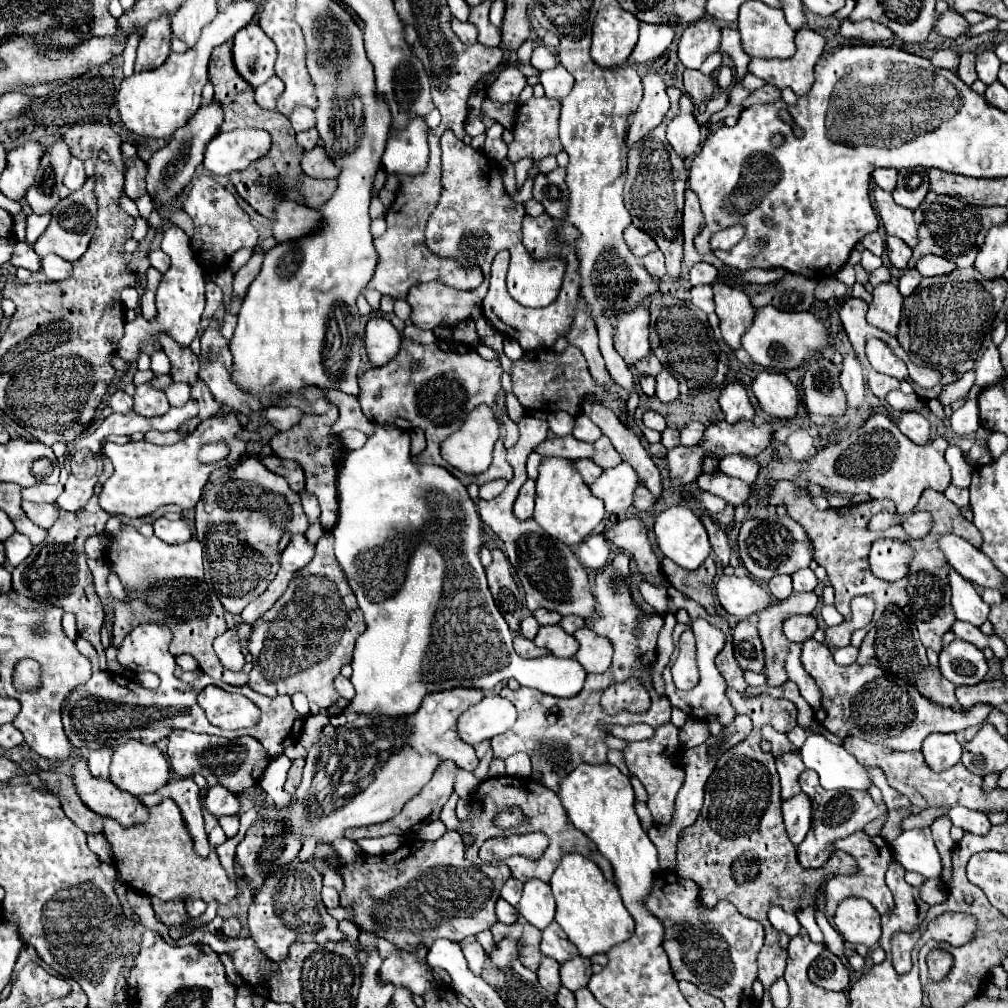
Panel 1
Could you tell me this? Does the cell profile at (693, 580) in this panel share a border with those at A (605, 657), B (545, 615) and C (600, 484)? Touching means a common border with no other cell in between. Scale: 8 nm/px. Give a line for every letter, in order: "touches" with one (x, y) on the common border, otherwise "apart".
A: apart
B: apart
C: apart

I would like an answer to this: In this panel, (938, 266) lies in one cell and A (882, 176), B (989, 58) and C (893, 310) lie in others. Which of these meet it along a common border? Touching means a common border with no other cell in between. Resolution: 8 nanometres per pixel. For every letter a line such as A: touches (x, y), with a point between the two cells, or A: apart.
A: apart
B: apart
C: apart

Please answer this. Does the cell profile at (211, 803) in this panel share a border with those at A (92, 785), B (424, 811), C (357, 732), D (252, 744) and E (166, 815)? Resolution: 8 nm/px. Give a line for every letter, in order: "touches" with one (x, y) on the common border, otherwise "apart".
A: apart
B: apart
C: apart
D: touches (225, 787)
E: apart

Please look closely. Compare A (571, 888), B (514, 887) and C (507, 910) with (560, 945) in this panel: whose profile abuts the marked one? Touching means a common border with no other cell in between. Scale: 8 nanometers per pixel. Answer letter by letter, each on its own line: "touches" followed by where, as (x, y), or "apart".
A: touches (566, 935)
B: apart
C: apart

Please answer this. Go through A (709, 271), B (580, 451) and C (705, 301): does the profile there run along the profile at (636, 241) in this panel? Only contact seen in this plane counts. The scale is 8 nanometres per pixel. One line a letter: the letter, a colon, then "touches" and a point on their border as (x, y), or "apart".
A: apart
B: apart
C: apart

